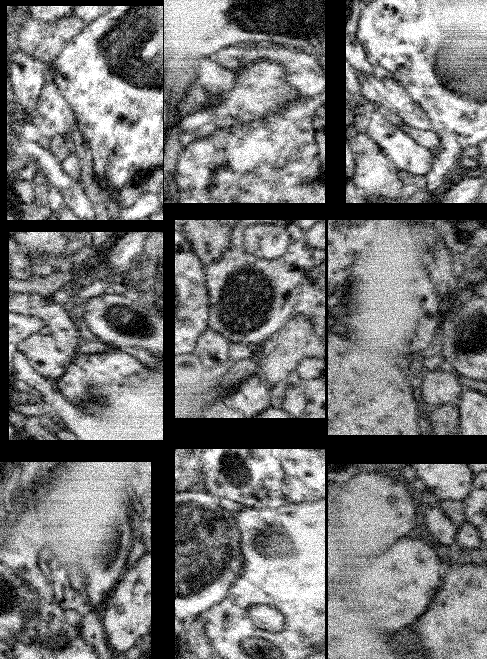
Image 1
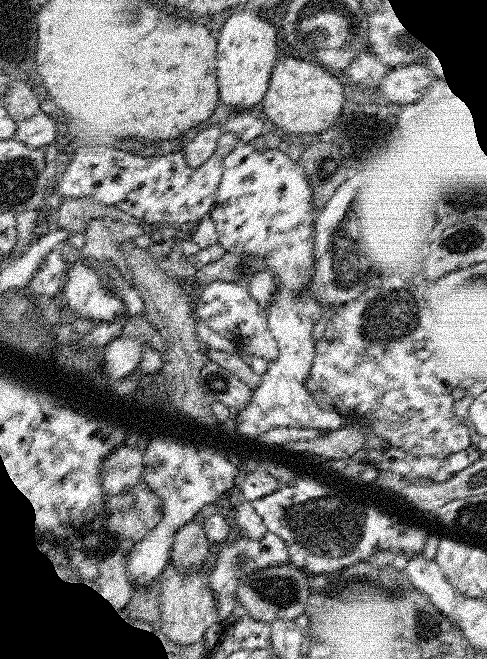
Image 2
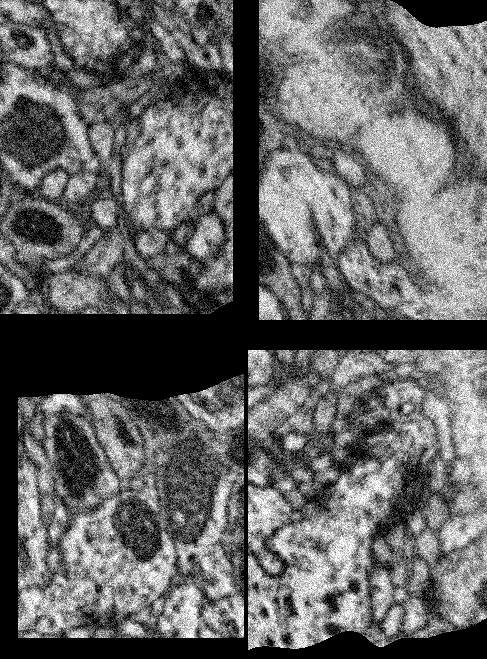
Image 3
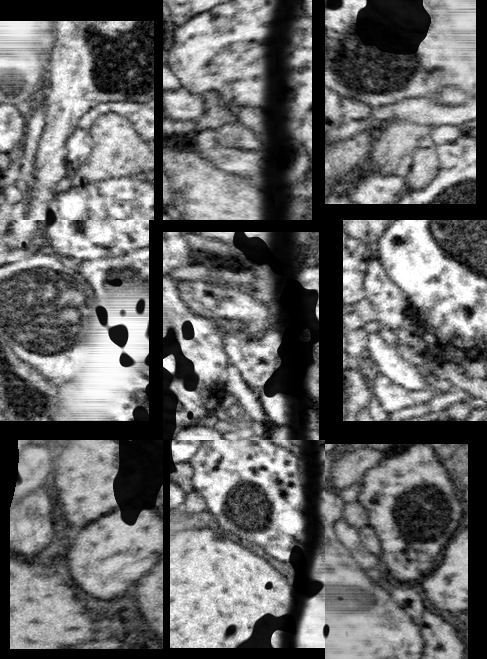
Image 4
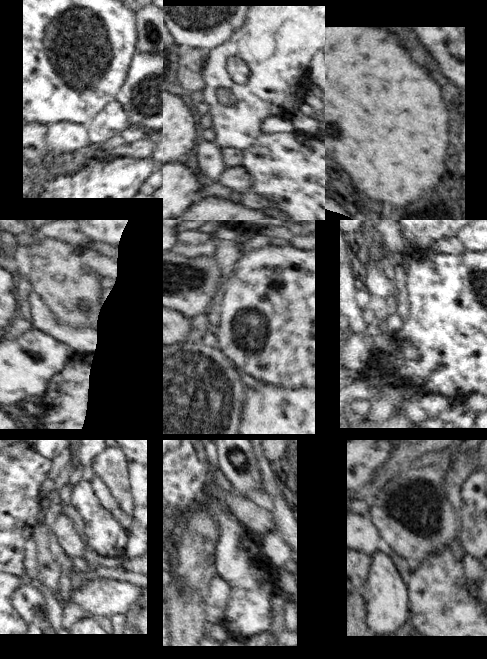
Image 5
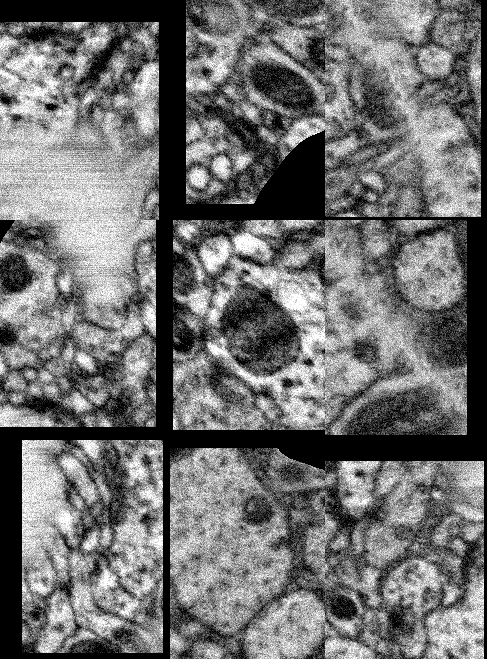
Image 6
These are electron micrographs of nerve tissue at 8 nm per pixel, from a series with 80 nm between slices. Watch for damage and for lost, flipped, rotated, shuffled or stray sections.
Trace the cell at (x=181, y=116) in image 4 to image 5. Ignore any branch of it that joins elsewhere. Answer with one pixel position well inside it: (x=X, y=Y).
(x=111, y=463)

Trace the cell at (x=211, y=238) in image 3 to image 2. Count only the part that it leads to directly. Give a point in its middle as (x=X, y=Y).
(x=118, y=470)

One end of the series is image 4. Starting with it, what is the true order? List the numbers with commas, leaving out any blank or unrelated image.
4, 1, 5, 6, 2, 3

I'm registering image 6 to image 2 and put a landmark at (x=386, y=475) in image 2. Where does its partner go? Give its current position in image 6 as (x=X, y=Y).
(x=84, y=555)

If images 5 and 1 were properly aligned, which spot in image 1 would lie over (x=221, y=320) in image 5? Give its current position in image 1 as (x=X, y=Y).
(x=208, y=472)

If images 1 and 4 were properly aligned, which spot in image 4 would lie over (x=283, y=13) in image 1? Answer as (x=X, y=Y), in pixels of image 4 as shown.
(x=125, y=73)

